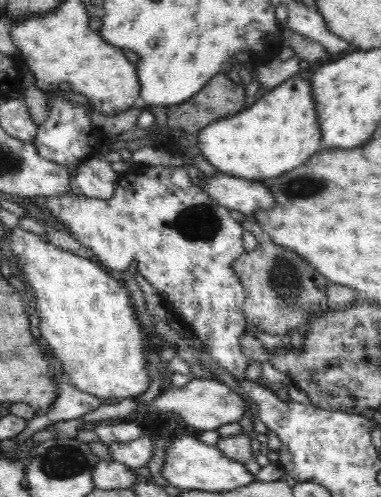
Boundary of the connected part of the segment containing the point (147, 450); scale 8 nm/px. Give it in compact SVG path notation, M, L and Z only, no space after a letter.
M147 434L137 438L137 440L106 445L111 460L123 463L132 469L141 468L149 464L151 458L153 458L153 450L159 448L157 442L147 438Z

